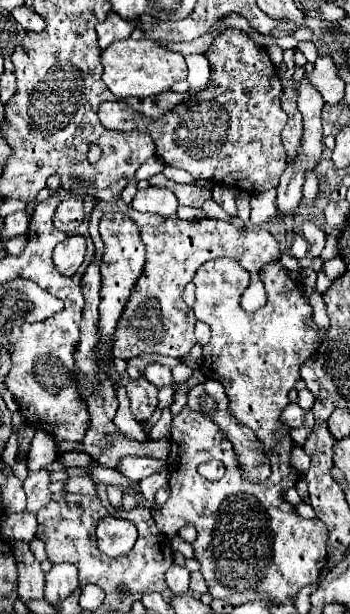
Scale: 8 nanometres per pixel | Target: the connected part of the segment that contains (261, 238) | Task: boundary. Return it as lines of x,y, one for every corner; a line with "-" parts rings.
177,214
165,218
161,226
143,226
141,240
147,246
147,262
123,308
113,340
113,356
123,360
131,360
139,354
169,354
174,358
189,354
197,343
194,335
195,316
193,310
181,300
181,292
193,280
197,268
207,260
217,256
231,256
241,266
245,266
251,274
251,280
255,280
259,278
259,272
265,264
279,260
281,256
277,240
263,228
237,228
225,220
189,222
177,218

